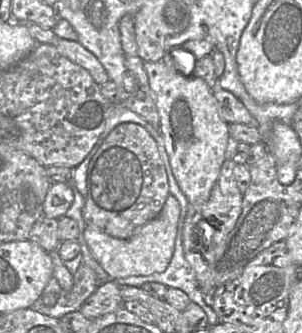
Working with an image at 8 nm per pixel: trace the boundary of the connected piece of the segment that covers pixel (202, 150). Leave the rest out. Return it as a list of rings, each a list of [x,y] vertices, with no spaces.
[[[144,61],[143,66],[159,113],[159,130],[173,175],[189,204],[205,203],[225,161],[229,124],[219,116],[213,90],[203,79],[173,73],[162,61]]]

